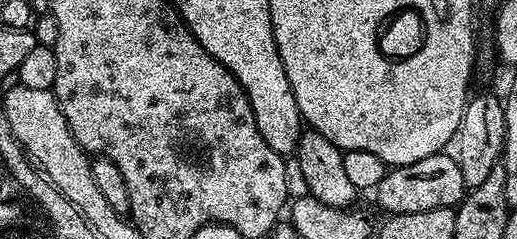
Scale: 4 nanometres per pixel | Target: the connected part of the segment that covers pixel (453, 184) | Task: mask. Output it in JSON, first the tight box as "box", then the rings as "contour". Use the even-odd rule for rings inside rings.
{"box":[376,153,468,215],"contour":[[[443,153],[424,157],[424,161],[416,161],[412,165],[387,170],[376,188],[377,195],[379,205],[390,215],[428,213],[428,209],[457,208],[458,204],[467,198],[468,188],[464,173],[460,173],[457,158],[453,154]]]}

